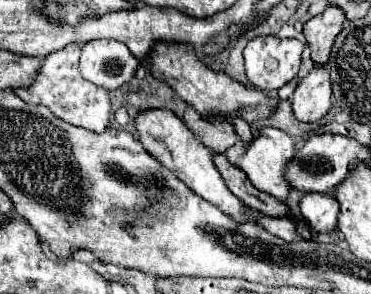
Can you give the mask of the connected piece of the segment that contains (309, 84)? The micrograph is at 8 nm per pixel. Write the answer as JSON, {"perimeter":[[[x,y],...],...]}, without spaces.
{"perimeter":[[[313,66],[313,70],[299,80],[293,92],[293,112],[303,122],[321,120],[331,108],[331,78],[329,66]]]}

